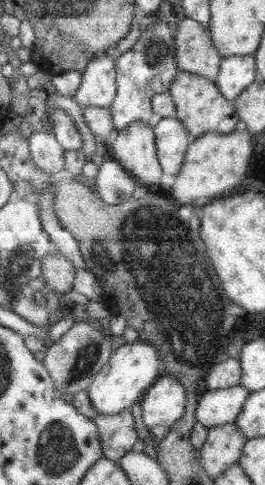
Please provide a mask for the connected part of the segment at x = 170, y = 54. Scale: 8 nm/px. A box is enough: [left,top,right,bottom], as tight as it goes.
[110,23,181,132]

